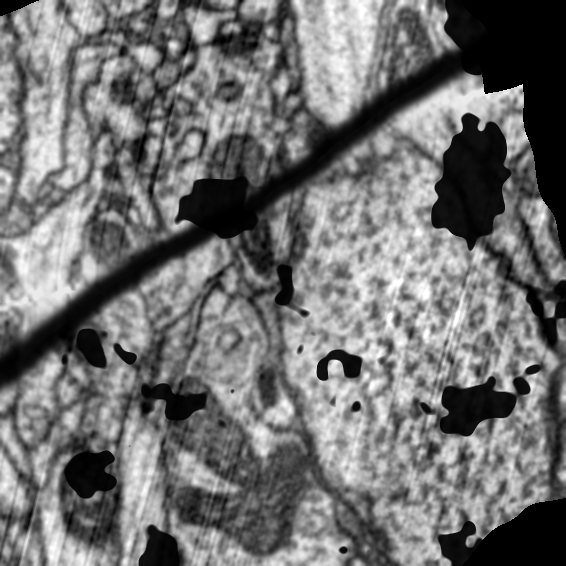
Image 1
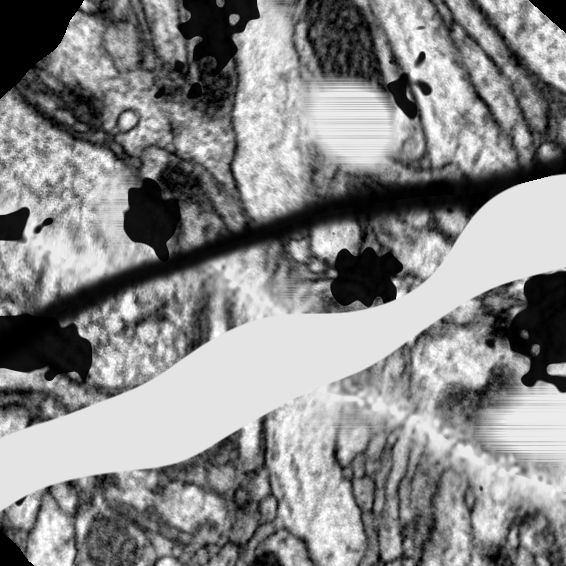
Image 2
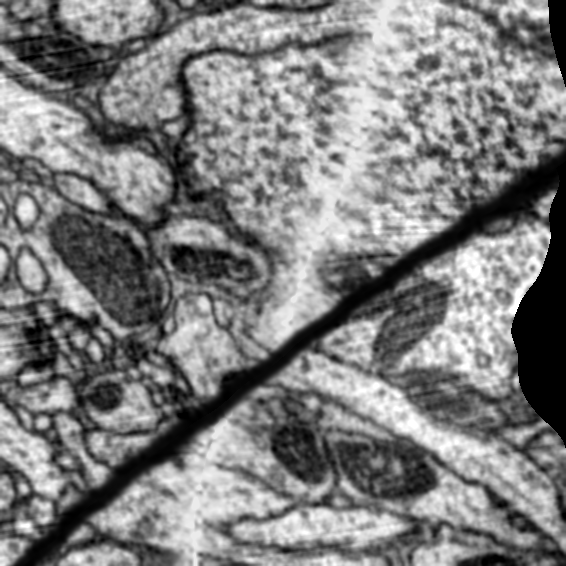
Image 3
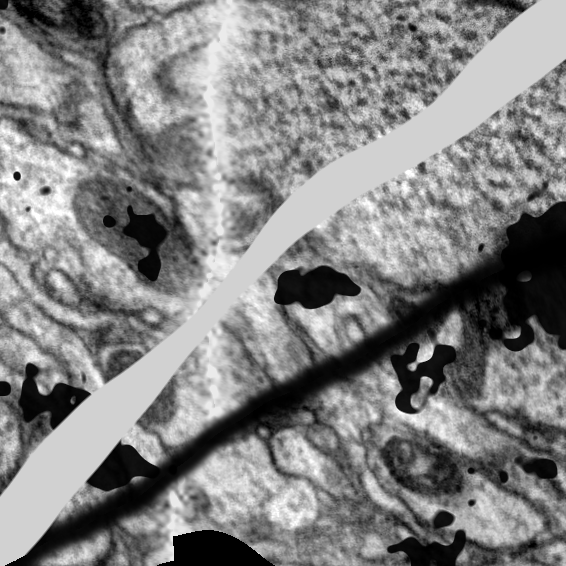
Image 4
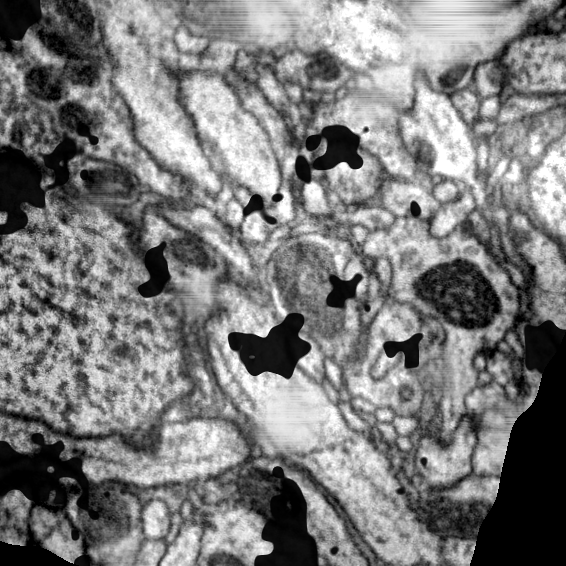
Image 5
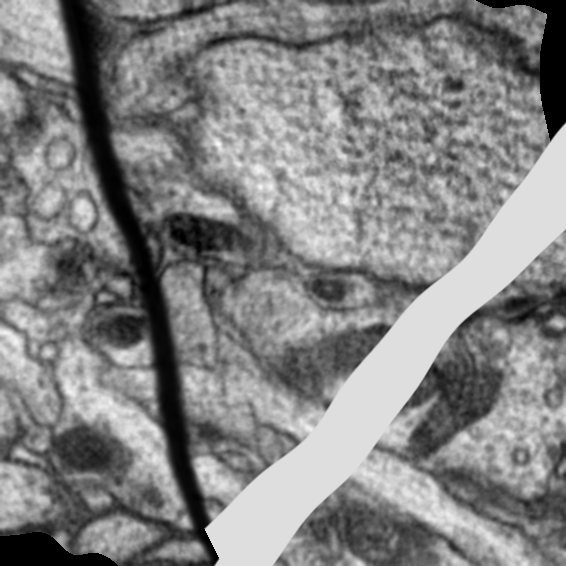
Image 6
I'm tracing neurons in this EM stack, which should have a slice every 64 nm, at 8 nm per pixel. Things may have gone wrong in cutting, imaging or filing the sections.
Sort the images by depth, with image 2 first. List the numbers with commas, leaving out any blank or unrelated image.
2, 5, 3, 6, 1, 4

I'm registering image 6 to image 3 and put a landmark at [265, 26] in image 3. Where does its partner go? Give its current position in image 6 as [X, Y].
[314, 21]

